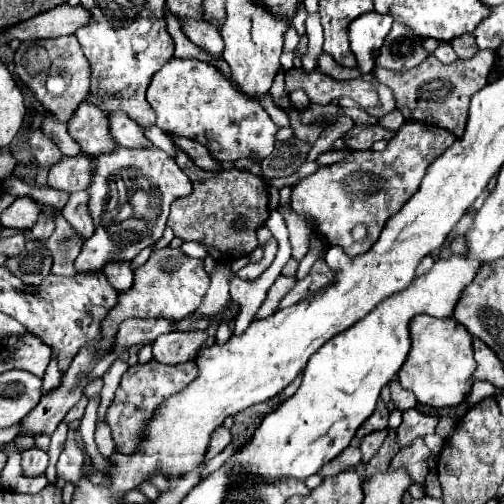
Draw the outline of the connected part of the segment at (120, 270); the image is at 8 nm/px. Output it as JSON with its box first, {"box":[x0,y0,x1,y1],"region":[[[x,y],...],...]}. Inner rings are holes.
{"box":[103,261,133,293],"region":[[[113,261],[111,265],[103,267],[103,273],[107,275],[107,279],[111,281],[111,285],[119,293],[127,291],[133,285],[133,267],[131,267],[131,261],[123,261],[123,263]]]}

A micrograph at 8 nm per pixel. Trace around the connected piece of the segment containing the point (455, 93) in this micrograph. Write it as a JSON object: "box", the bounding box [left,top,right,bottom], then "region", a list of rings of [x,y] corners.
{"box":[373,51,493,139],"region":[[[477,51],[471,59],[457,59],[449,65],[443,65],[439,59],[429,55],[423,63],[419,63],[415,69],[407,69],[403,73],[391,73],[387,69],[375,67],[373,77],[379,83],[385,83],[397,101],[397,109],[403,113],[407,121],[419,121],[425,125],[437,125],[441,129],[451,131],[457,139],[465,131],[467,123],[467,109],[473,93],[483,89],[487,85],[487,75],[493,67],[493,51]]]}

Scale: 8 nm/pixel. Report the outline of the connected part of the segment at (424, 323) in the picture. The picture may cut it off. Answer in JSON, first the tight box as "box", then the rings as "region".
{"box":[397,315,475,407],"region":[[[419,315],[411,319],[411,353],[399,369],[397,379],[405,389],[411,389],[419,403],[433,407],[455,407],[471,391],[471,375],[475,371],[473,337],[455,319],[437,319]]]}

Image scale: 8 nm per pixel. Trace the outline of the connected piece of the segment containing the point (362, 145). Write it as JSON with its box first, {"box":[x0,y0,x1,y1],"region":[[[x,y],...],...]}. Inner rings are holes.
{"box":[345,125,395,149],"region":[[[355,125],[345,133],[345,141],[351,149],[371,149],[375,141],[389,141],[395,133],[379,127],[379,125]]]}

